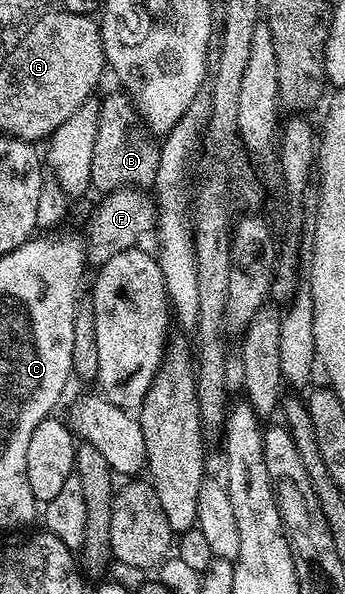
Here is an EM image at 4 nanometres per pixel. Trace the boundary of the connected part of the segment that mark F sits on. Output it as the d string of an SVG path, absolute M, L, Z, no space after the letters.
M124 186L121 190L106 193L102 198L105 199L94 208L89 223L83 229L85 261L93 268L100 268L104 262L111 260L111 256L119 256L119 252L134 249L144 234L154 233L157 224L156 201L144 189Z

